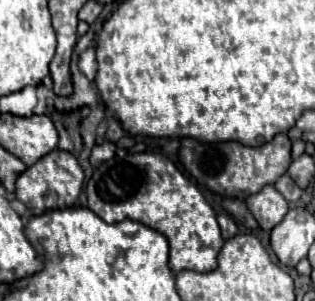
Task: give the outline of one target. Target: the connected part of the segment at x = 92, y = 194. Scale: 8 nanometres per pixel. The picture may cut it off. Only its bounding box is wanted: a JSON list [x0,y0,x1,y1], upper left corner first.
[85,152,223,274]

